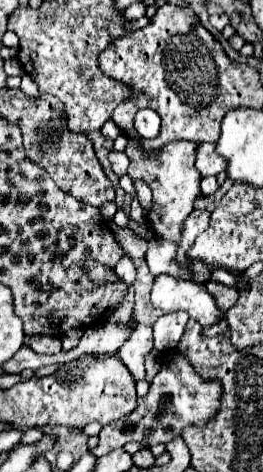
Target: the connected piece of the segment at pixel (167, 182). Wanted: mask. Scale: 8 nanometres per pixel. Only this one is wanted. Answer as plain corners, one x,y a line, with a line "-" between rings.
128,139
128,145
124,149
124,153
130,159
128,175
132,179
142,179
152,189
154,209
152,209
152,213
146,215
150,227
154,229
154,233
158,237
164,237
174,243
178,243
180,231
182,231
182,221
192,213
194,201
200,195
202,175
198,175
198,169
194,167
196,149
198,149
198,143
194,143
194,141
174,141
174,143
162,145
162,149
156,155
152,155
150,151
138,147
138,143
134,143
134,139

